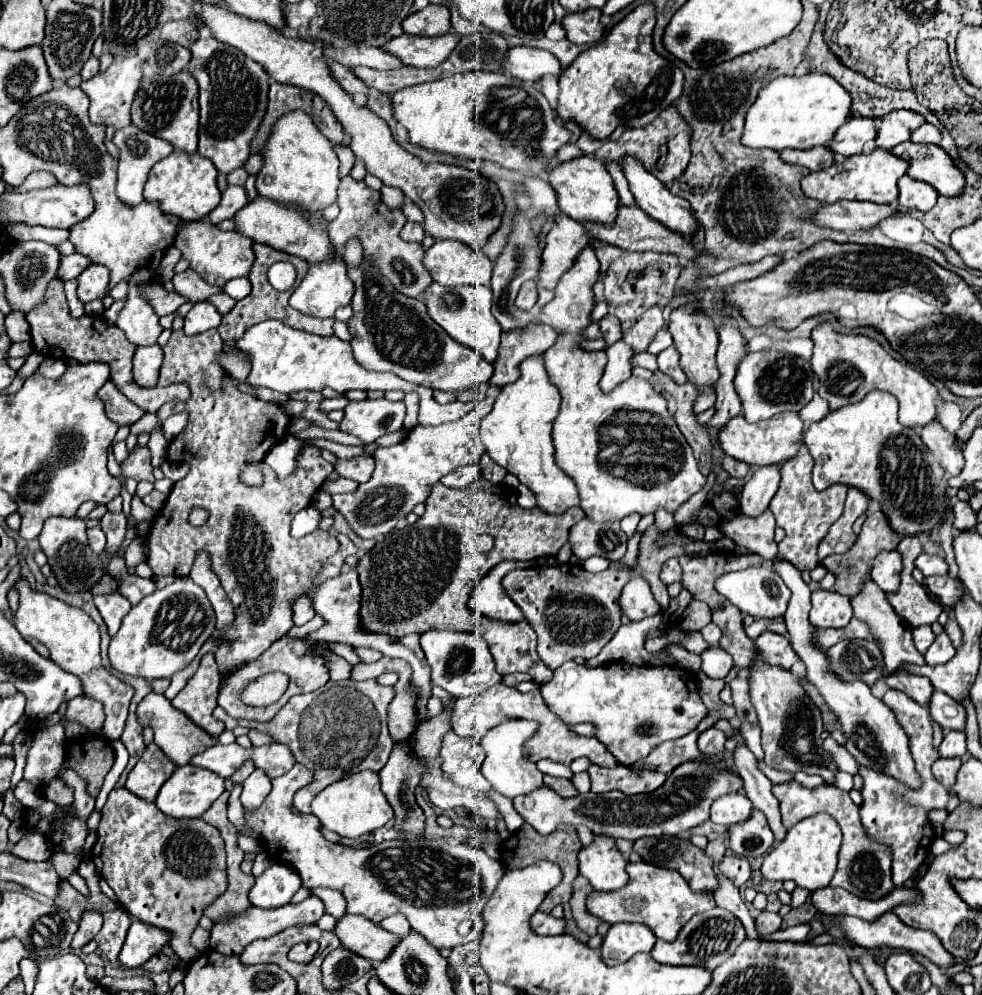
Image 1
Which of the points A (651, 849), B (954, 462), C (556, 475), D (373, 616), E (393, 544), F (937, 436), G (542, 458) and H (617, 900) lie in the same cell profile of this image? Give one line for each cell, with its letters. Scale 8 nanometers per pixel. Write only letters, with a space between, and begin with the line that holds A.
A
B F
C G
D E
H

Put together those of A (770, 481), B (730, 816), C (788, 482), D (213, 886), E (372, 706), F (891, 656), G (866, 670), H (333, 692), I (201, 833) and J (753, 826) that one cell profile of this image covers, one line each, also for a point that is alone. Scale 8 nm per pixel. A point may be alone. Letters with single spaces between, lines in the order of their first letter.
A
B
C
D I
E H
F
G
J

